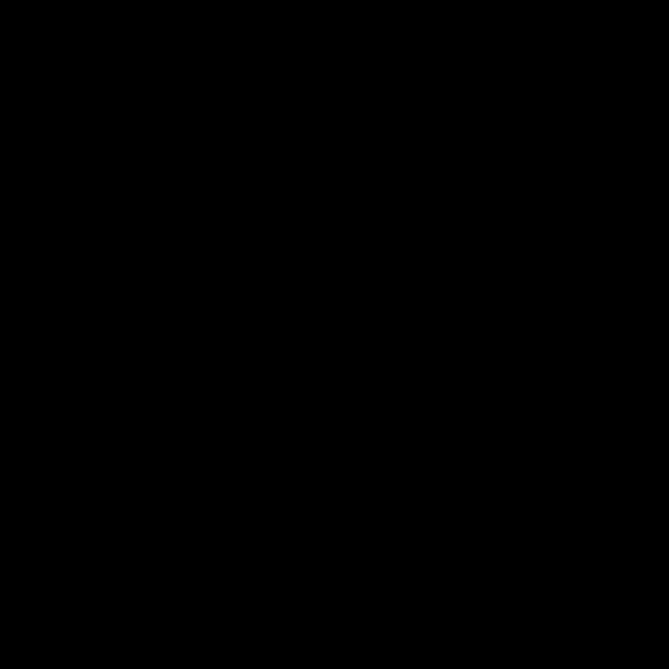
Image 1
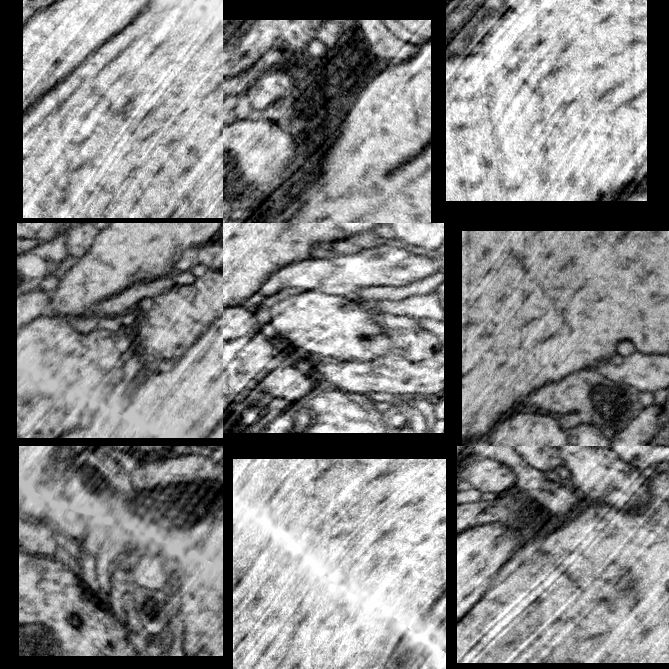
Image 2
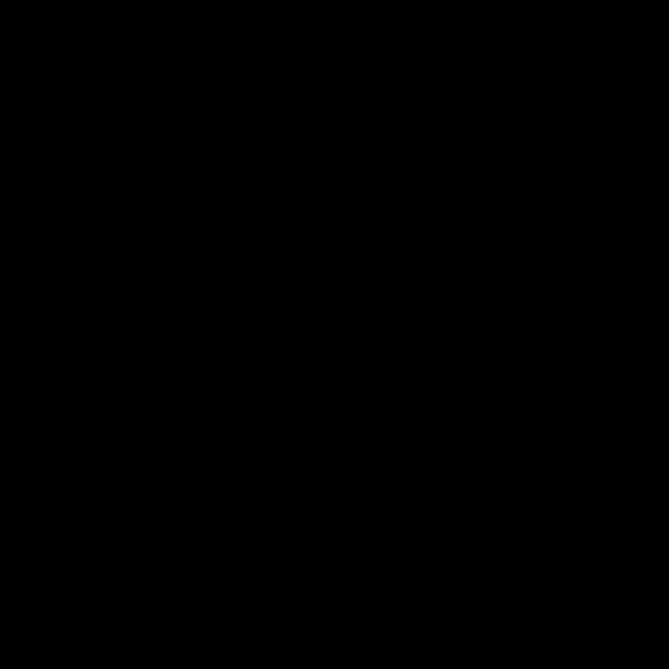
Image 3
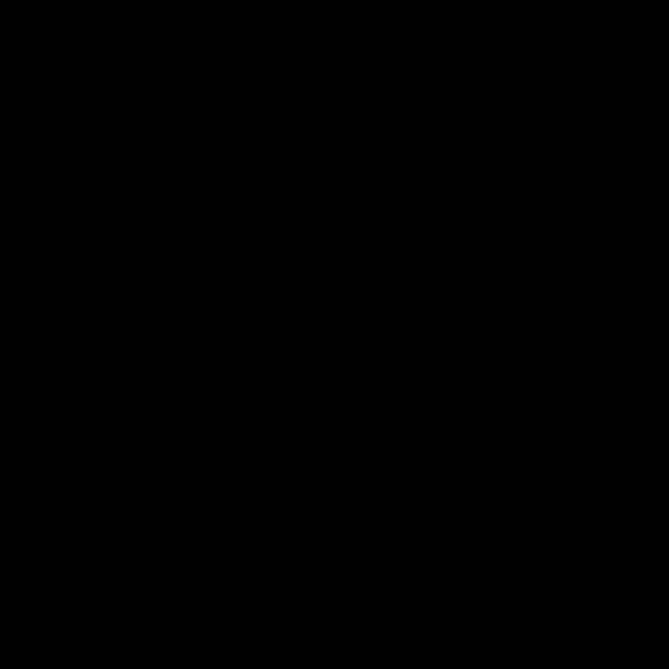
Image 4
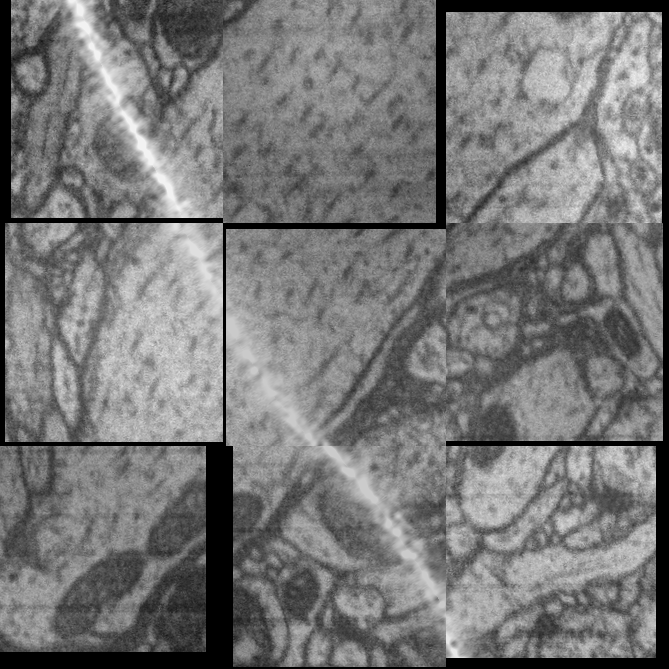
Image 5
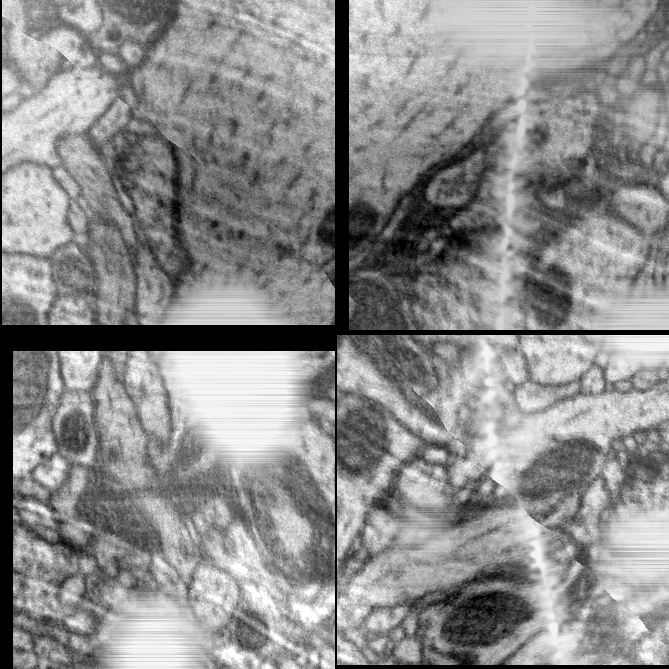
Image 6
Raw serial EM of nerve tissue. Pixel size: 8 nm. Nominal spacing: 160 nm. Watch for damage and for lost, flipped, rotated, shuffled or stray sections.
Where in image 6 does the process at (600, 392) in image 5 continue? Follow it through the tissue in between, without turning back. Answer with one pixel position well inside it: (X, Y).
(643, 206)

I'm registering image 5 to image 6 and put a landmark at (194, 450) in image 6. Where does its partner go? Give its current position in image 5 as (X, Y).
(111, 577)

